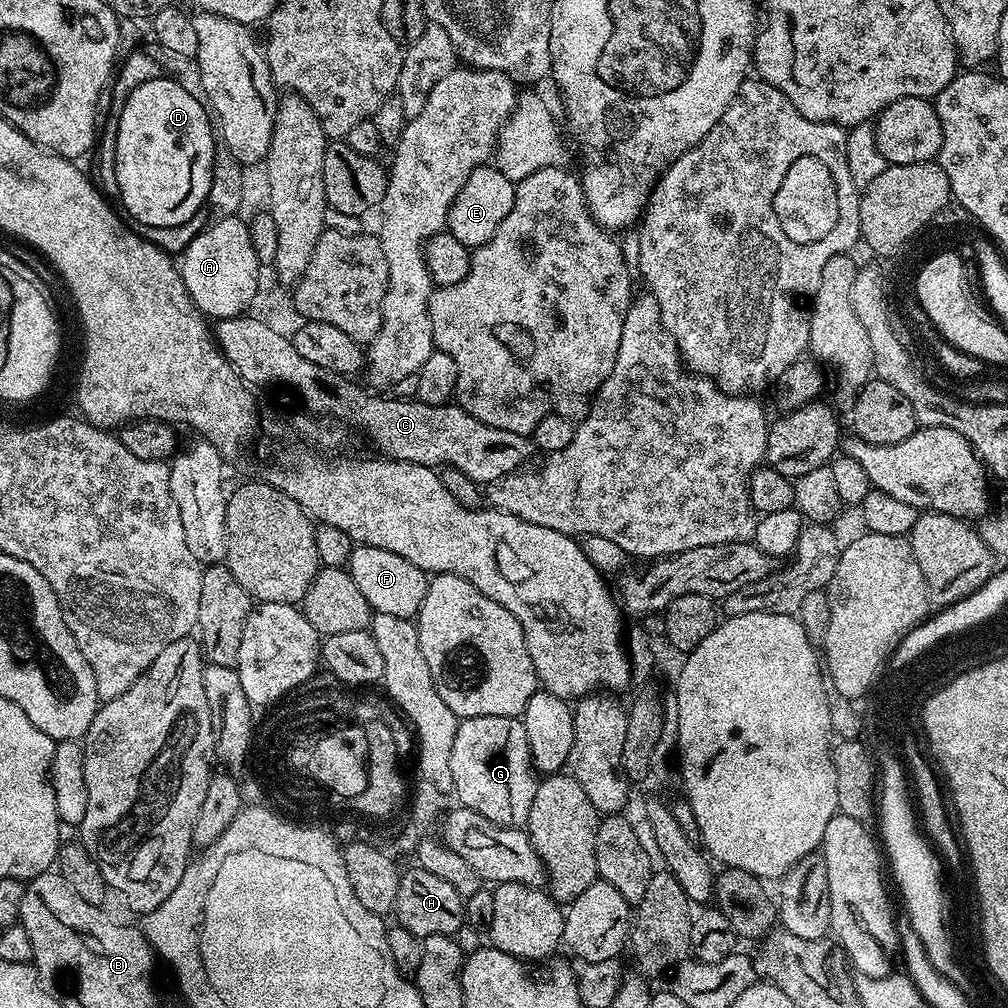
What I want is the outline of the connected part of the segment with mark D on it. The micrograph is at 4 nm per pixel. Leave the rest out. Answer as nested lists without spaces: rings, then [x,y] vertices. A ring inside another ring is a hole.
[[[161,74],[155,80],[142,83],[126,98],[118,118],[116,177],[119,203],[124,203],[135,223],[166,227],[182,225],[188,218],[193,218],[196,211],[203,209],[209,199],[211,166],[217,143],[214,120],[206,104],[184,90],[175,78]]]

